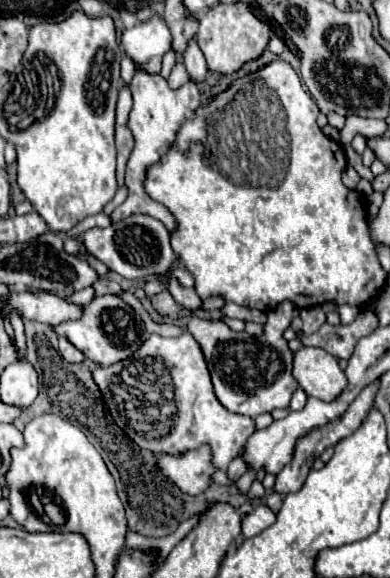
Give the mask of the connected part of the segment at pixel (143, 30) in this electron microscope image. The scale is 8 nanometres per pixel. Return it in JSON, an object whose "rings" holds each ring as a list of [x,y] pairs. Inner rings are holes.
{"rings":[[[154,16],[134,28],[124,30],[122,48],[134,62],[136,72],[158,74],[162,70],[162,56],[170,50],[172,34],[162,16]]]}

